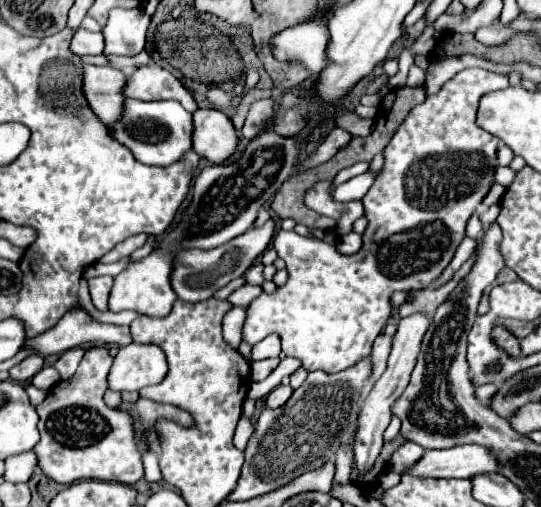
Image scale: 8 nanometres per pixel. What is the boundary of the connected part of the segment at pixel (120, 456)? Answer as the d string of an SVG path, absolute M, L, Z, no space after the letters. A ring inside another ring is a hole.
M107 347L89 349L77 373L71 379L59 381L55 387L51 387L45 401L37 405L41 441L33 451L43 473L57 483L99 479L135 485L139 479L143 479L141 453L135 445L133 419L127 413L109 409L103 403L111 363L113 359Z

